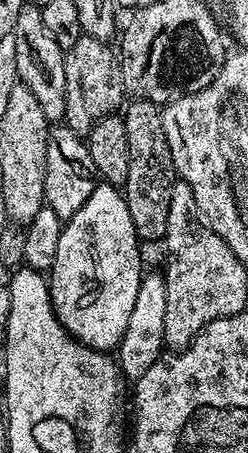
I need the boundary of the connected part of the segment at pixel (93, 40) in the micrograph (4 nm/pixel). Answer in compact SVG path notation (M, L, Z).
M84 34L77 38L77 42L73 42L71 48L66 49L63 61L65 62L63 120L69 130L85 138L101 118L118 113L124 107L125 89L119 57L116 49L108 41Z

